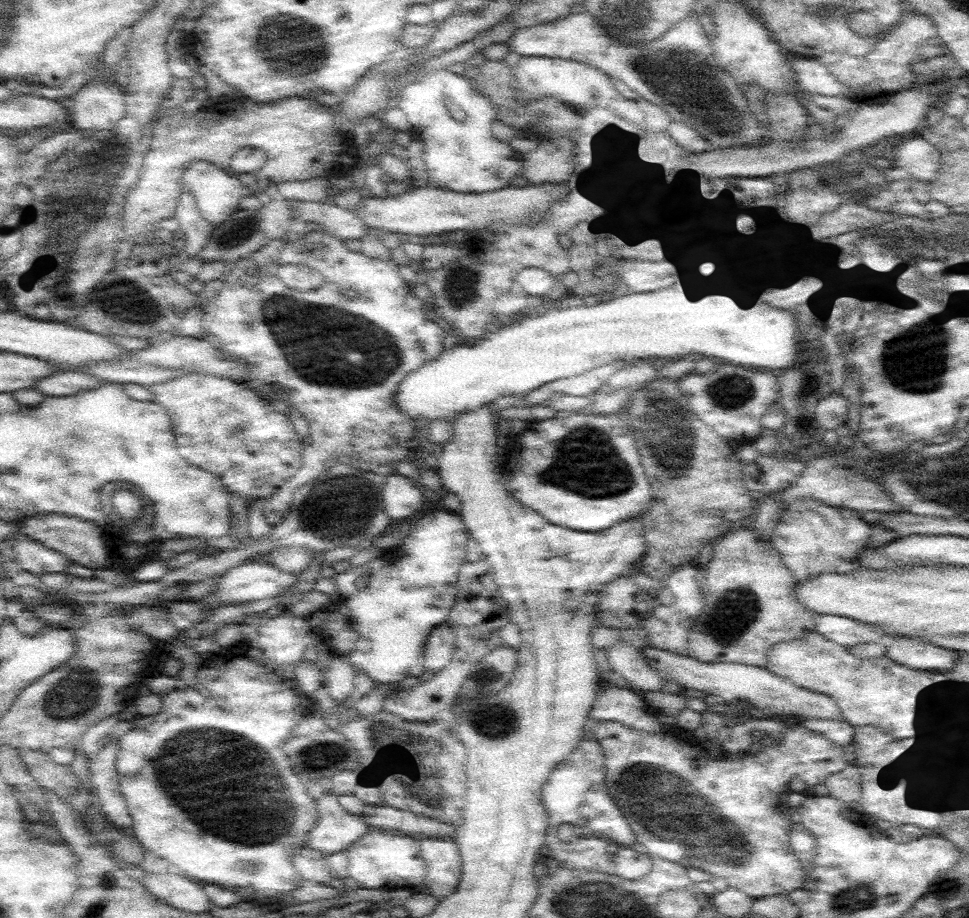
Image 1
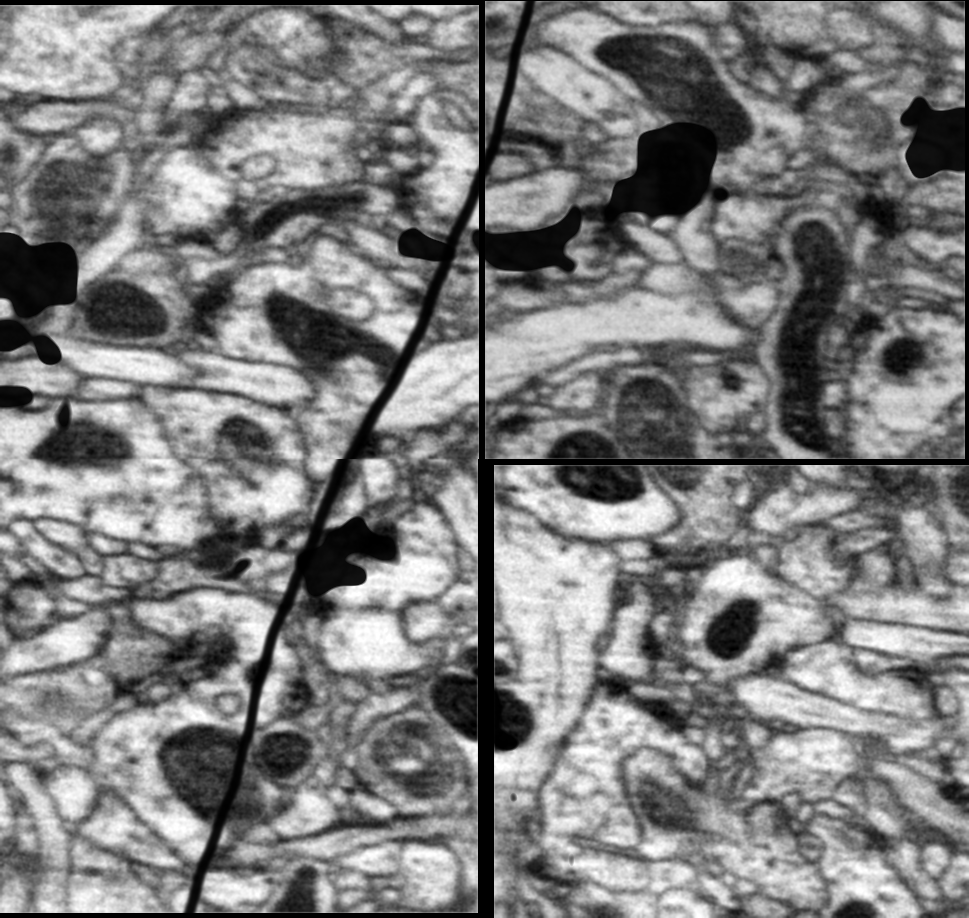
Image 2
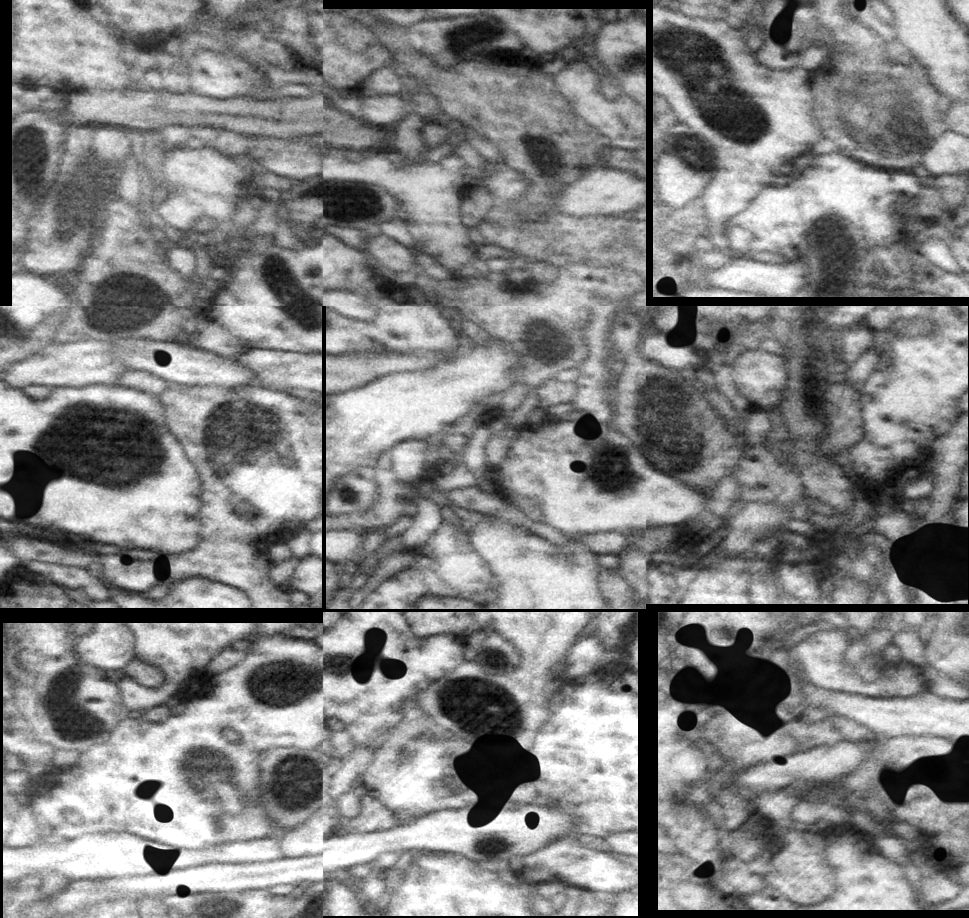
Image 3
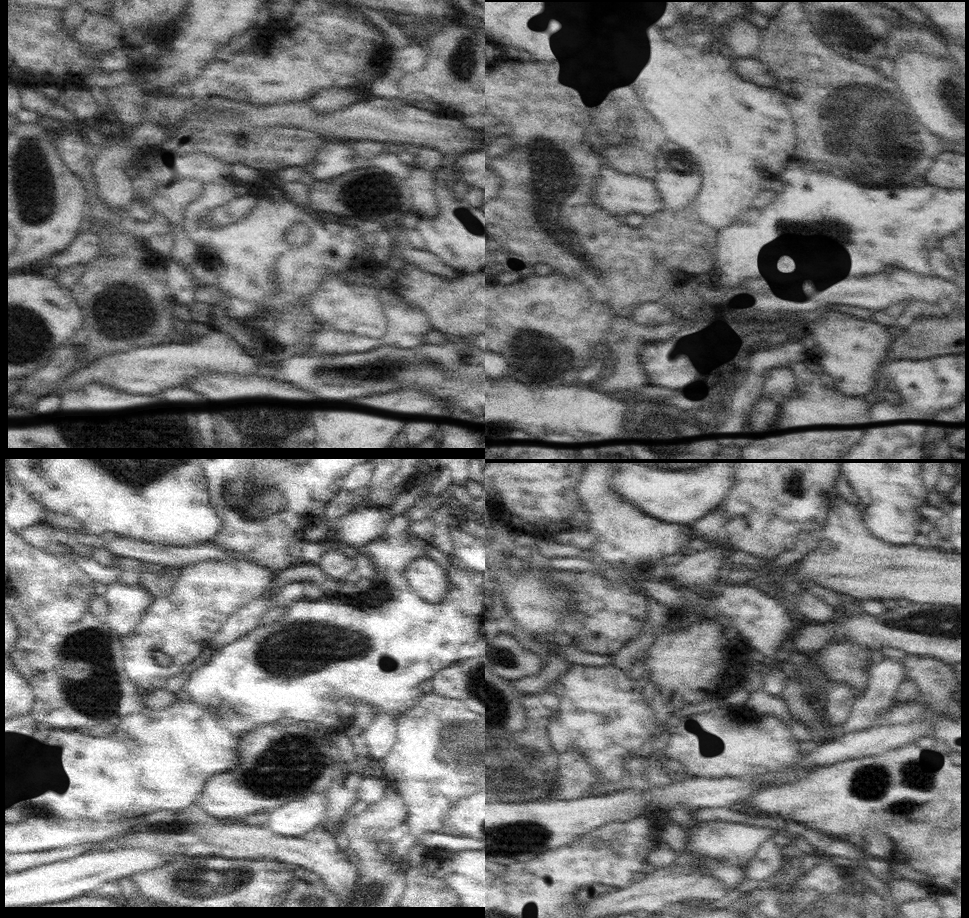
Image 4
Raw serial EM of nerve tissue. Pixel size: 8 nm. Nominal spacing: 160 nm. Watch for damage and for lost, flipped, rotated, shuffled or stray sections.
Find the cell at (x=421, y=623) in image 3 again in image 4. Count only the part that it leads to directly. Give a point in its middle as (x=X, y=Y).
(x=429, y=580)

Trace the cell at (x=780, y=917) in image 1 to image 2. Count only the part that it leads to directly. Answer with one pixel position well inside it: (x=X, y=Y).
(x=758, y=906)

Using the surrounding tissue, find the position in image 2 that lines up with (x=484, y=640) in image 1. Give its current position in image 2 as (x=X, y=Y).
(x=467, y=631)

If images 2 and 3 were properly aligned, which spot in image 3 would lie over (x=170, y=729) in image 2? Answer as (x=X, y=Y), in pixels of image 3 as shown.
(x=171, y=741)

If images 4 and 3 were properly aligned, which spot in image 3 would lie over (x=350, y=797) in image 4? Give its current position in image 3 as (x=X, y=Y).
(x=336, y=814)

